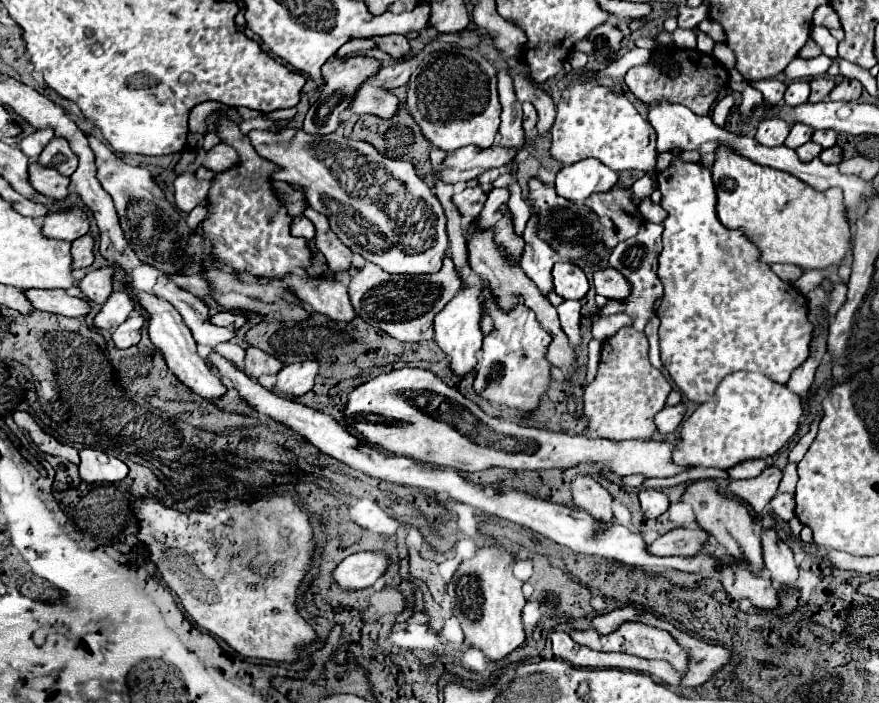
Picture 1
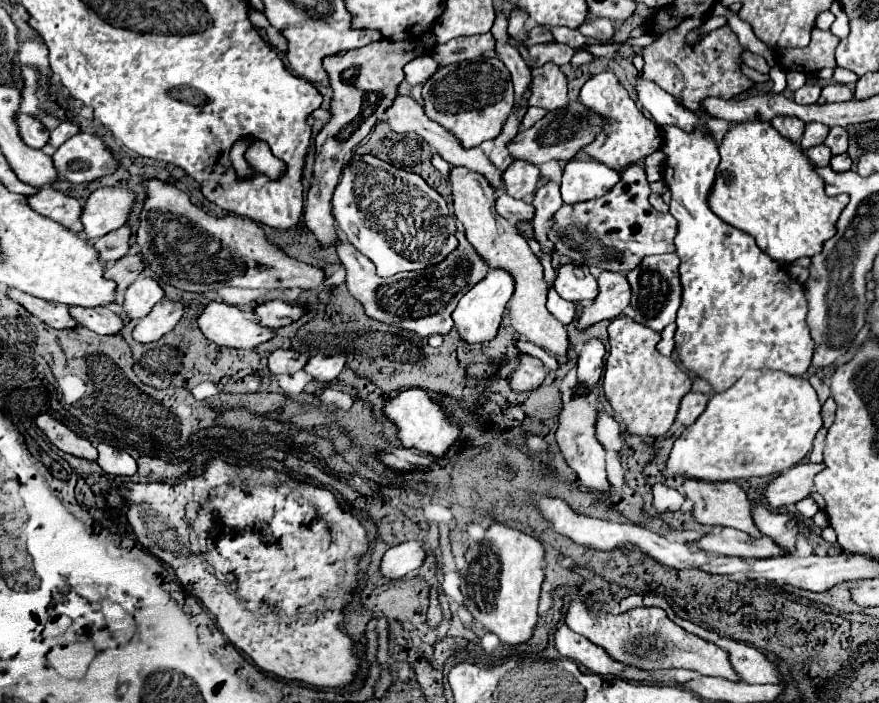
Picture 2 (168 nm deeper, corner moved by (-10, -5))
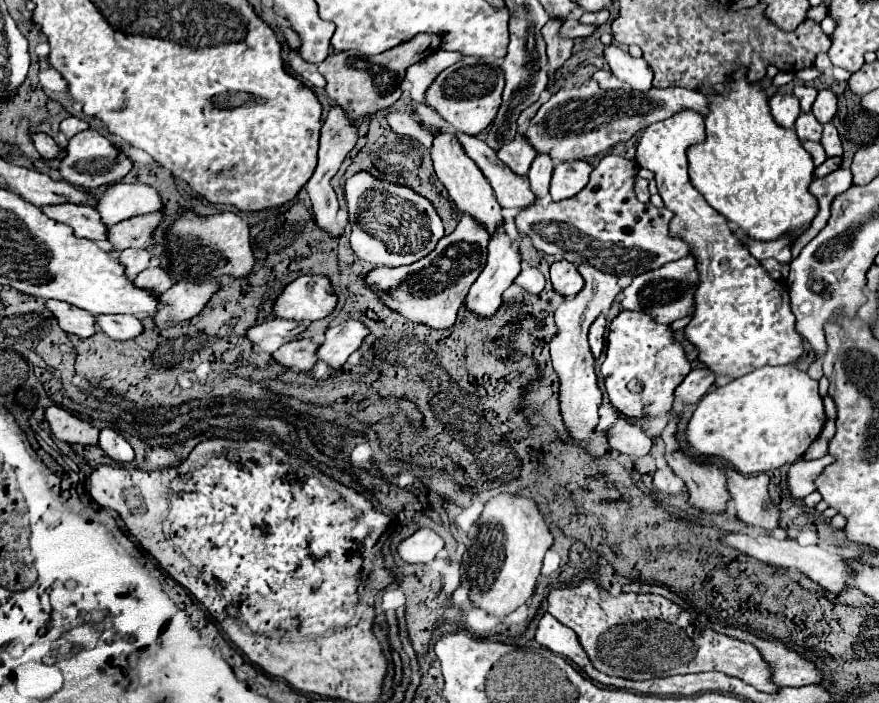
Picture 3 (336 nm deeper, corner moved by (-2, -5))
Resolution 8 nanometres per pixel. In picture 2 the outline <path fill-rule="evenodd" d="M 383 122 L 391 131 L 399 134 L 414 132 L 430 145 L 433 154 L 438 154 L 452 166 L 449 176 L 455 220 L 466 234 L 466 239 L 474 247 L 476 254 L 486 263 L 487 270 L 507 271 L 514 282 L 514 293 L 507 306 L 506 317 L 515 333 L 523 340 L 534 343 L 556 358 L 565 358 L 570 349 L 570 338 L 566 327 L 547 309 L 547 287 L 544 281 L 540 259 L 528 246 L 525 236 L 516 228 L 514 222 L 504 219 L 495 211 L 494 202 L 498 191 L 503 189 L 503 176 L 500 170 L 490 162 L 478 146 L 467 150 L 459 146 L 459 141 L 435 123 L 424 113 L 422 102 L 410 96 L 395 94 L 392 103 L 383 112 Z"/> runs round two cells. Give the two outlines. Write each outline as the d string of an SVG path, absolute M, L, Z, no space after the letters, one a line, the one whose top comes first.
M395 94L392 103L383 112L383 122L386 122L387 126L390 127L391 131L399 134L407 134L414 132L419 138L424 139L430 145L430 150L433 154L438 154L442 159L445 159L451 166L462 166L466 167L469 171L474 171L484 177L491 183L491 186L495 190L502 191L503 189L503 176L500 170L496 169L496 166L490 162L483 150L478 146L476 148L467 150L459 146L459 141L455 139L454 135L451 135L449 131L446 131L445 127L441 127L438 123L435 123L433 119L427 117L424 113L422 102L415 101L410 96Z
M452 166L448 181L454 198L455 220L466 234L471 247L474 247L482 262L486 263L487 270L507 271L514 282L514 293L506 312L509 324L514 327L519 338L542 347L556 358L565 358L570 349L570 338L566 327L547 309L549 287L544 281L542 263L530 250L525 236L521 235L515 223L504 219L495 211L497 191L484 175L462 166Z

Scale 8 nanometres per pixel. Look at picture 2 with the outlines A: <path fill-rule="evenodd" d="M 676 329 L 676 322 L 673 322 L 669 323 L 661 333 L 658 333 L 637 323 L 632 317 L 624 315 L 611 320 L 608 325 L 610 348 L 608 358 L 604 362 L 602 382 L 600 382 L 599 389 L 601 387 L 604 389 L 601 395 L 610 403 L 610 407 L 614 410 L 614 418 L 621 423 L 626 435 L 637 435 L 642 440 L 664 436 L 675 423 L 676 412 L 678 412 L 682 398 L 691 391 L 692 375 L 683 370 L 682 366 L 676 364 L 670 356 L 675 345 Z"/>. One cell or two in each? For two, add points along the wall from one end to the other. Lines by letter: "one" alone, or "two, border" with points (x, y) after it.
A: two, border (661, 333), (656, 347), (663, 355), (670, 357)

